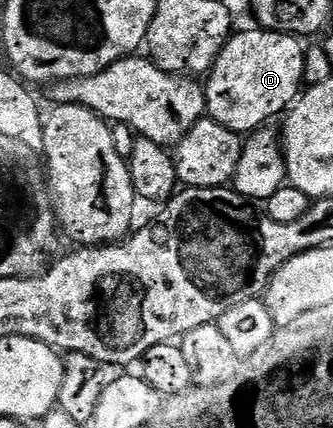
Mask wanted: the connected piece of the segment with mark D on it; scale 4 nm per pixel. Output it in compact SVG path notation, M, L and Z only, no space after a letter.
M251 29L233 33L208 71L204 86L207 117L241 136L267 127L271 118L279 119L299 99L305 85L305 43L295 34Z

